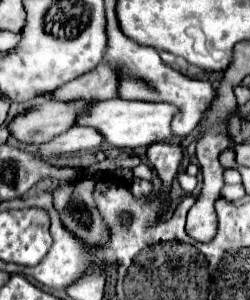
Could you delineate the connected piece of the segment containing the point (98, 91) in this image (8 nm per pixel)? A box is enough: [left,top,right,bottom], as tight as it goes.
[50,64,116,102]

